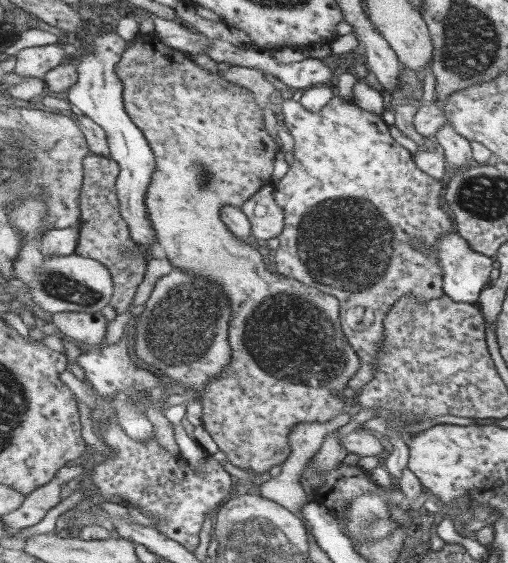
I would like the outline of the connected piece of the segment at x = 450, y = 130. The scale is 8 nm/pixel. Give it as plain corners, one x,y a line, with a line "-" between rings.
448,123
436,134
438,148
445,152
448,168
464,170
472,164
471,145
465,136
462,136
454,125

